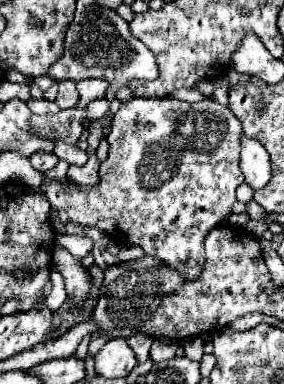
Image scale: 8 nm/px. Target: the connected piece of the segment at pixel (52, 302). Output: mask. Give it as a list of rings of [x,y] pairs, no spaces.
[[[52,268],[52,290],[46,296],[46,306],[53,312],[60,309],[66,300],[66,290],[62,284],[62,276],[58,276],[58,270]]]

